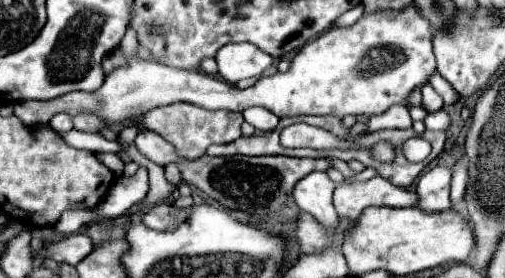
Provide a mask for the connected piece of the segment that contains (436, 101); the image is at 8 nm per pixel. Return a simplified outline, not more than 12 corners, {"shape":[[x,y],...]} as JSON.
{"shape":[[430,83],[422,87],[424,107],[430,113],[442,107],[442,97]]}

